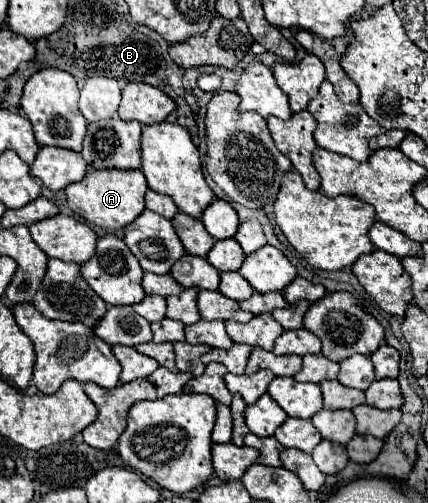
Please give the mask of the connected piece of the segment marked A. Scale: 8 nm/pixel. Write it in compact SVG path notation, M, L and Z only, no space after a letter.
M89 170L83 180L65 188L69 208L87 222L117 230L131 224L145 210L147 180L141 170Z

